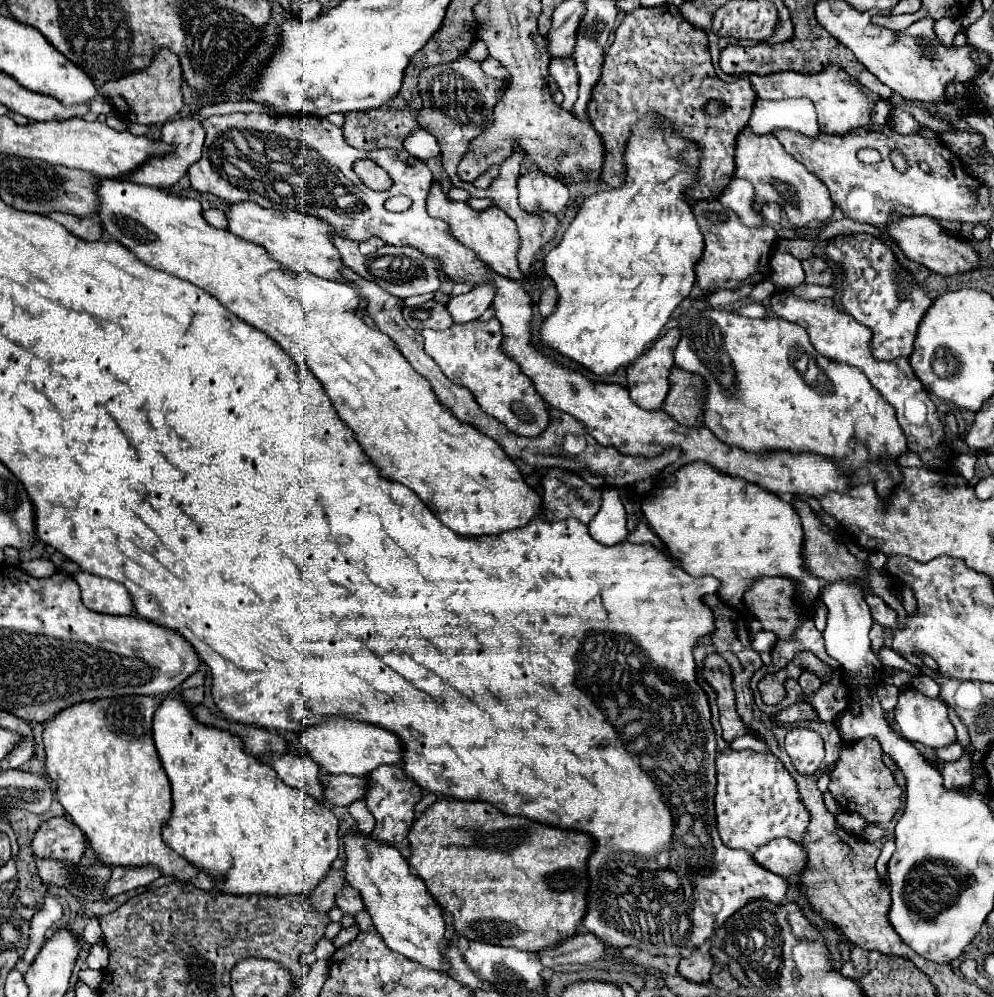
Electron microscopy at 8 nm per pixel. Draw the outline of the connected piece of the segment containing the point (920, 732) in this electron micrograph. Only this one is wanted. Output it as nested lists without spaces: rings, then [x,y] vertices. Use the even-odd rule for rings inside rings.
[[[916,689],[900,693],[896,723],[904,739],[928,745],[930,749],[948,747],[956,741],[956,729],[948,719],[946,703],[924,697]]]

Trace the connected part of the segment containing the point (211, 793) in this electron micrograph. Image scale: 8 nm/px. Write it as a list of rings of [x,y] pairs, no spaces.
[[[166,697],[154,713],[154,743],[172,785],[172,815],[164,825],[164,843],[186,857],[190,865],[214,879],[214,891],[228,895],[302,895],[314,891],[338,857],[338,819],[308,793],[284,785],[276,771],[244,753],[242,741],[228,731],[206,727],[194,719],[188,705]]]

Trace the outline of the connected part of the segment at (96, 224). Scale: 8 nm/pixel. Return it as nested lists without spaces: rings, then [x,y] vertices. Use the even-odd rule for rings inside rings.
[[[52,213],[50,215],[54,221],[64,225],[72,235],[84,239],[84,241],[98,241],[102,237],[102,225],[98,217],[74,217],[68,213]]]

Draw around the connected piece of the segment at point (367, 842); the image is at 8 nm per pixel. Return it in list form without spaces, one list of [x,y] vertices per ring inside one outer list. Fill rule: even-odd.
[[[358,831],[344,835],[344,851],[346,881],[358,889],[364,907],[374,921],[374,929],[382,935],[384,943],[410,961],[444,973],[448,963],[442,957],[442,949],[448,945],[448,941],[444,939],[446,925],[442,909],[432,899],[420,877],[412,875],[402,853],[394,845],[380,843],[372,835],[362,835]]]

